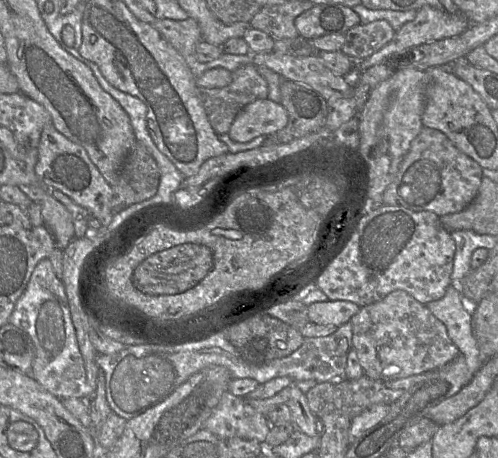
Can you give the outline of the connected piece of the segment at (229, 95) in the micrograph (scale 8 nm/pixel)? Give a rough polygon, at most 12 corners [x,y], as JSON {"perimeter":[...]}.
{"perimeter":[[257,66],[226,87],[197,86],[214,131],[228,134],[242,108],[268,97]]}

